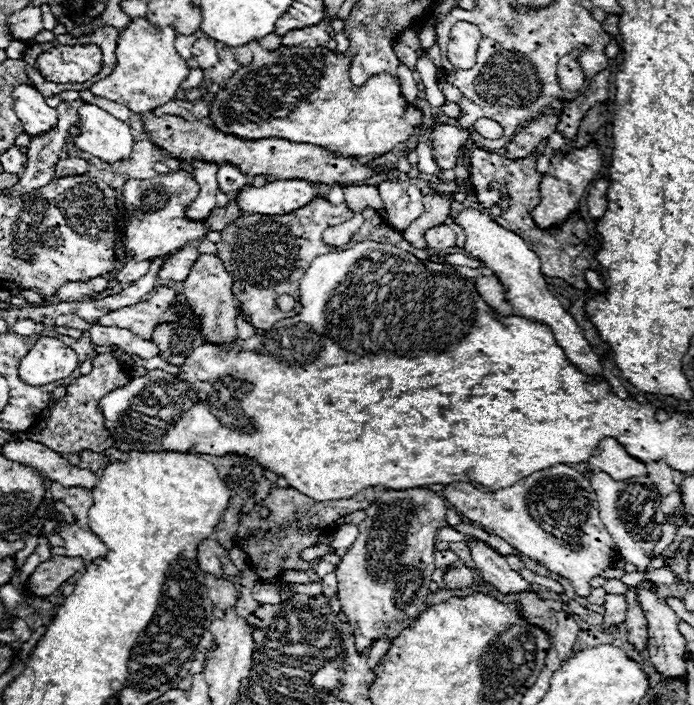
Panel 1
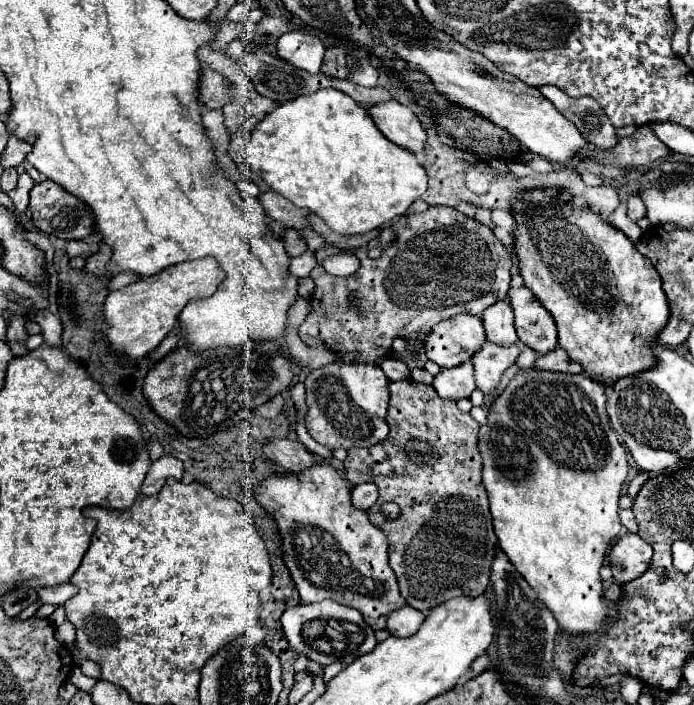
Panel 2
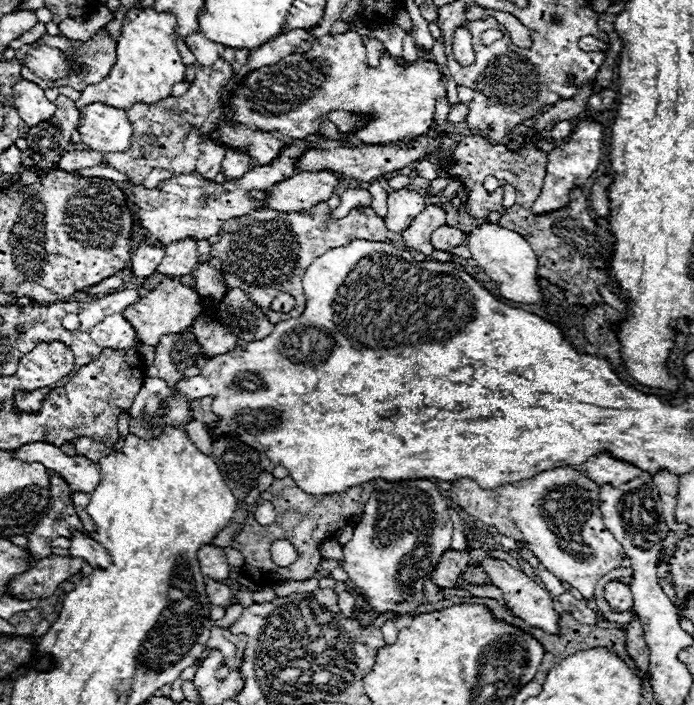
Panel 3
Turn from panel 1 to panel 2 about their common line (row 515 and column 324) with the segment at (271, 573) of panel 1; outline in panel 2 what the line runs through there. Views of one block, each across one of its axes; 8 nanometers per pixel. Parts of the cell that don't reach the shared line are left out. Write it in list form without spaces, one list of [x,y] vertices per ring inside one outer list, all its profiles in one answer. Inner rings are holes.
[[[430,206],[426,212],[404,214],[396,220],[390,220],[384,228],[380,228],[380,234],[368,246],[352,250],[352,254],[356,254],[362,262],[360,270],[352,276],[338,278],[324,272],[320,262],[334,252],[340,250],[326,246],[316,254],[318,266],[310,274],[316,280],[316,292],[310,298],[312,310],[304,324],[298,328],[298,334],[300,340],[308,346],[326,346],[330,352],[336,354],[336,360],[342,360],[342,356],[346,354],[354,354],[356,362],[378,364],[380,360],[392,356],[392,342],[396,338],[402,338],[408,344],[424,346],[428,332],[432,332],[432,328],[438,322],[462,312],[482,314],[486,308],[496,304],[500,296],[506,296],[510,288],[508,250],[502,246],[502,242],[494,236],[494,232],[488,226],[476,222],[470,216],[464,216],[462,212],[450,206]],[[352,290],[356,290],[360,296],[360,312],[350,308],[348,294]]]

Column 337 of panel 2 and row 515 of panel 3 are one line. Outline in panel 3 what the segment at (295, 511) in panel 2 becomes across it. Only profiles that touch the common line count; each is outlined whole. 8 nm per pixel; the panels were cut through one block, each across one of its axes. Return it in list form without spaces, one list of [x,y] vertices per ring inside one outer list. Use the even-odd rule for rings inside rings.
[[[564,466],[564,468],[548,470],[544,474],[536,474],[536,478],[520,480],[516,484],[506,484],[496,490],[482,490],[474,480],[460,478],[452,482],[452,488],[446,494],[458,508],[462,508],[472,518],[480,520],[484,526],[494,526],[500,534],[524,544],[546,570],[550,570],[560,580],[566,580],[586,600],[594,600],[596,582],[606,572],[620,568],[620,562],[626,558],[624,548],[616,542],[616,538],[606,530],[602,522],[602,512],[598,508],[598,494],[600,494],[598,484],[574,468]]]

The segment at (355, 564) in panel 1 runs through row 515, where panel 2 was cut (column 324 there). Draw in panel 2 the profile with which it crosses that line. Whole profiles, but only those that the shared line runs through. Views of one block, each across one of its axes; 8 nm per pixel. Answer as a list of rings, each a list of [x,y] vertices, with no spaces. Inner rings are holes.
[[[332,362],[310,372],[304,384],[308,400],[306,428],[316,442],[324,444],[330,450],[348,450],[352,446],[374,446],[388,436],[388,424],[384,416],[390,400],[390,380],[380,370],[380,366]]]

